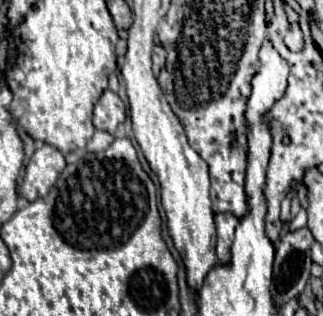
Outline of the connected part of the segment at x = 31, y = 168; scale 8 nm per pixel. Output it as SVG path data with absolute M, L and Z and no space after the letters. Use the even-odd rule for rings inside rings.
M40 144L30 162L26 164L24 182L20 186L22 196L28 198L30 202L36 198L44 198L52 184L58 180L64 166L66 166L64 154L58 148L50 144Z

